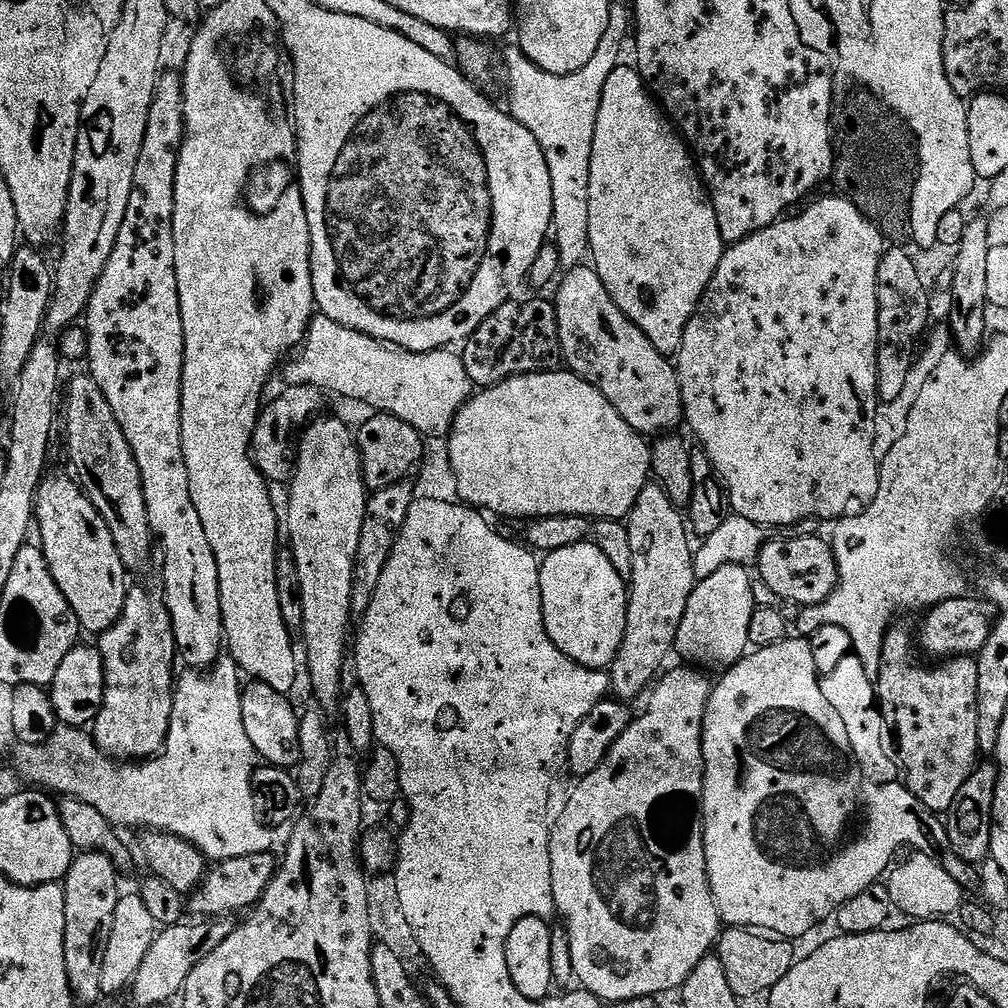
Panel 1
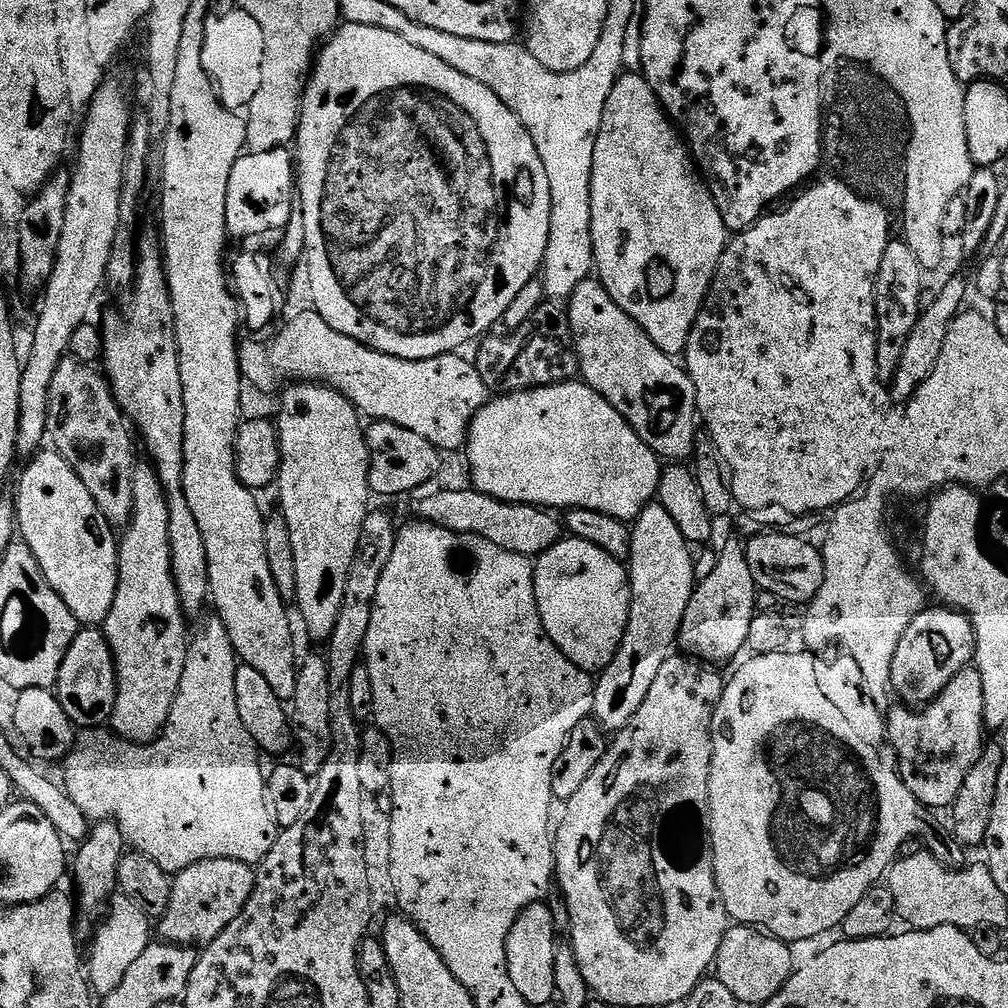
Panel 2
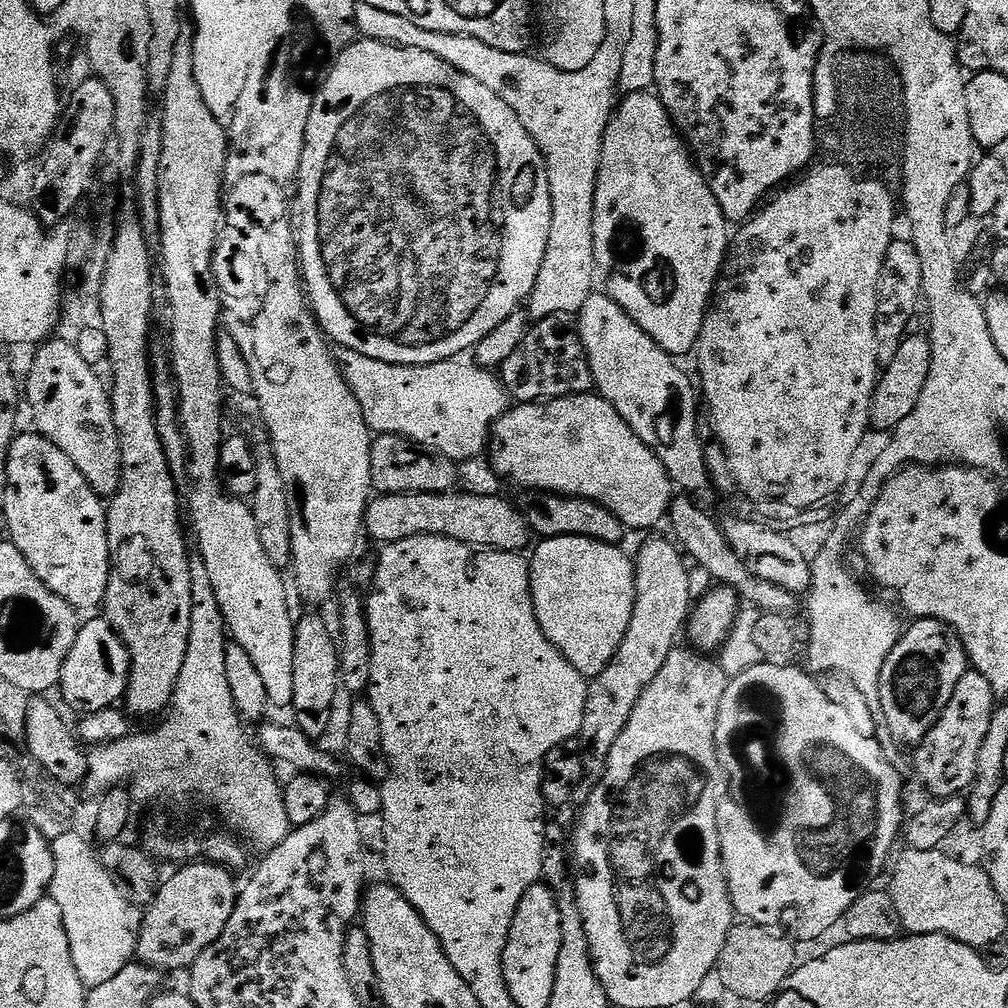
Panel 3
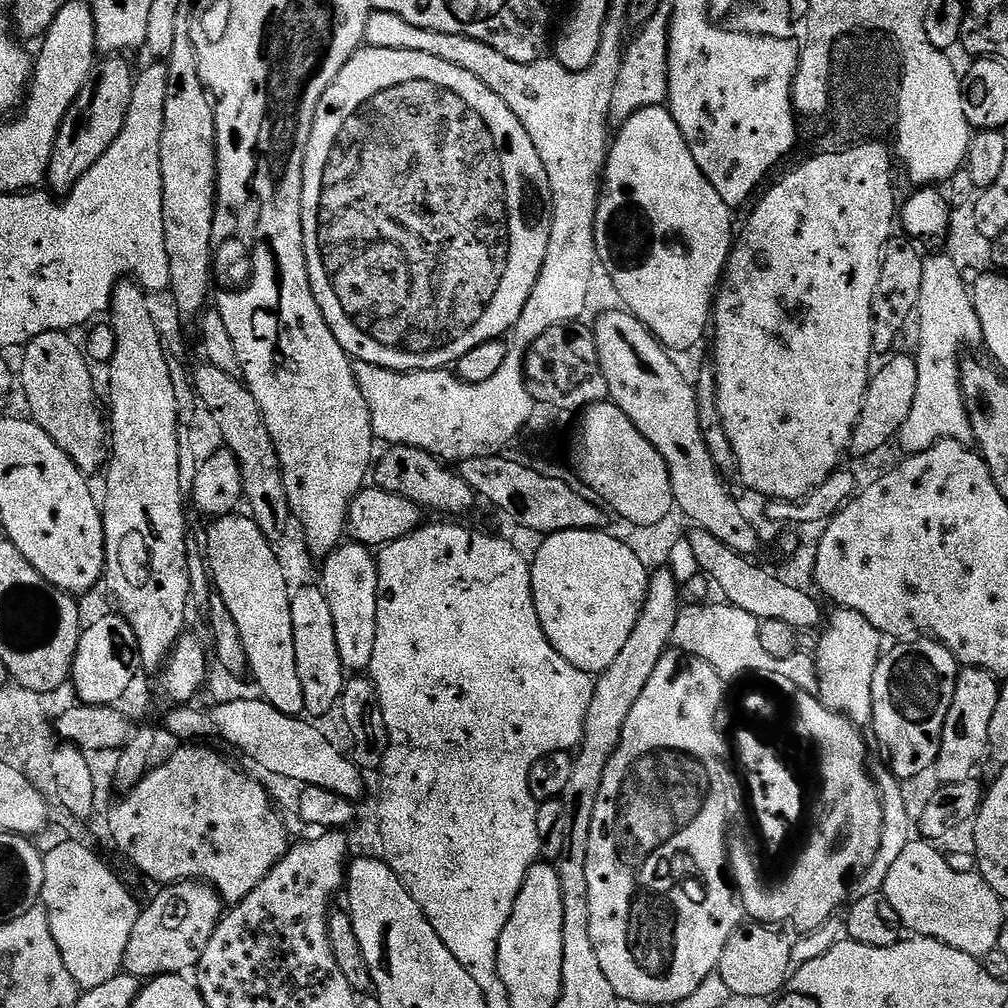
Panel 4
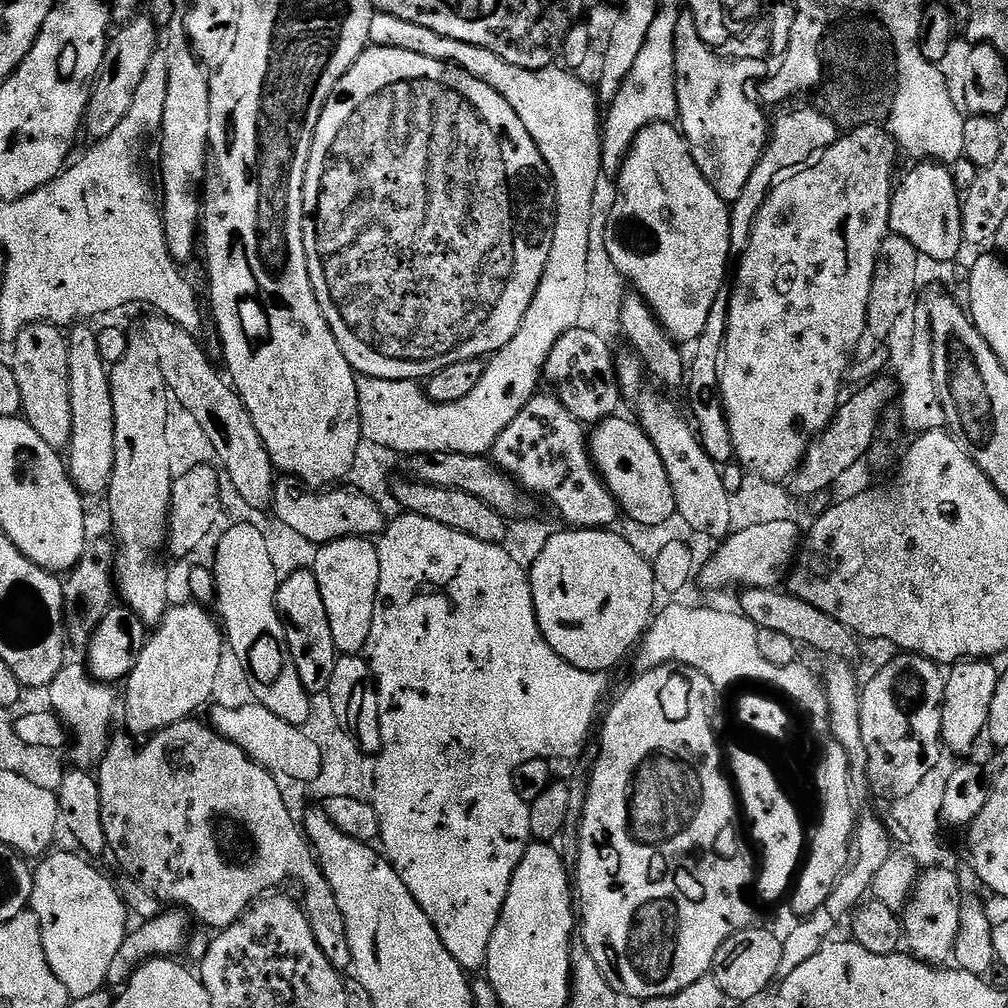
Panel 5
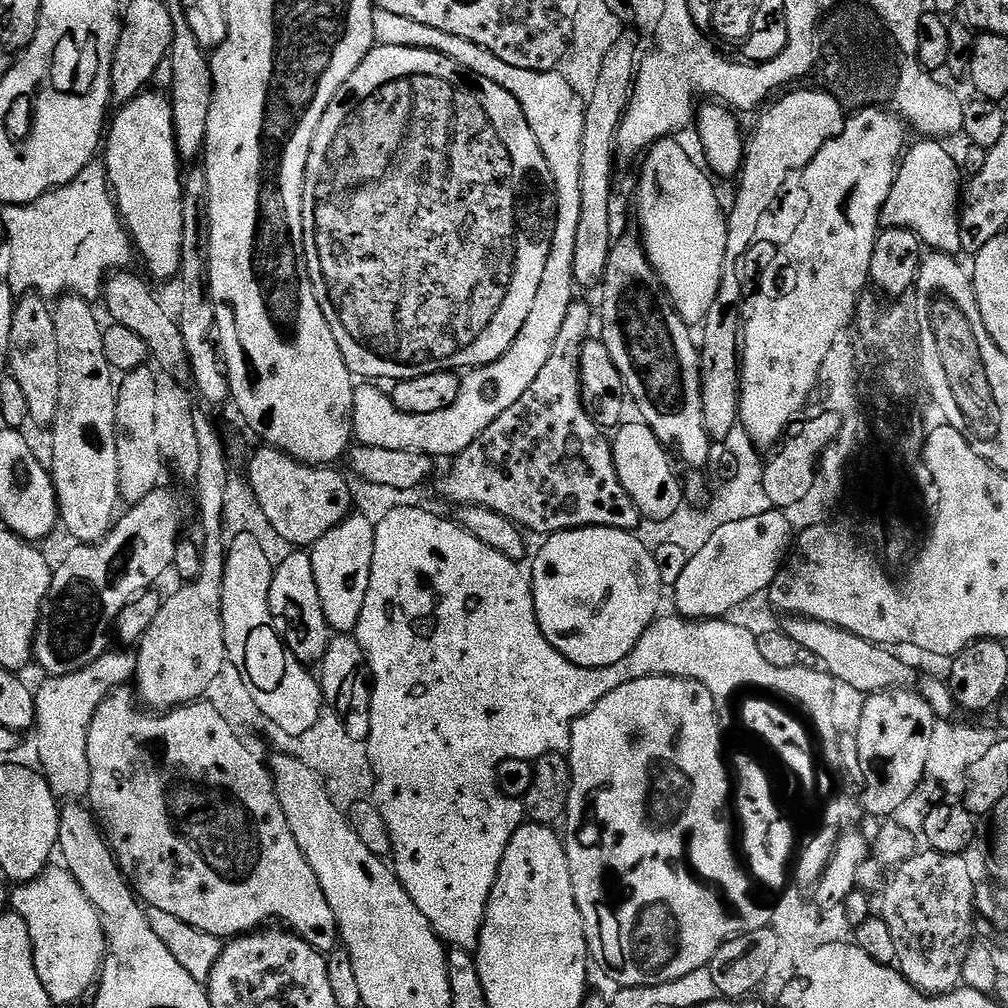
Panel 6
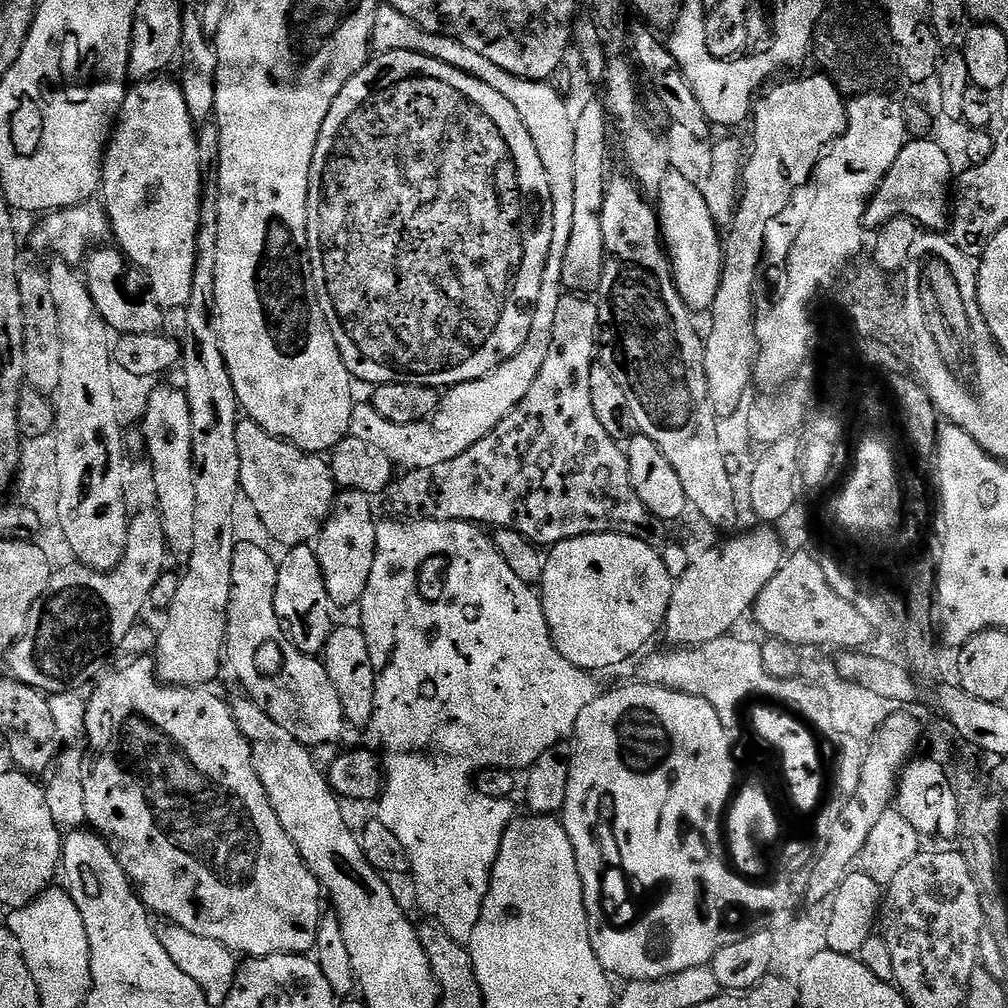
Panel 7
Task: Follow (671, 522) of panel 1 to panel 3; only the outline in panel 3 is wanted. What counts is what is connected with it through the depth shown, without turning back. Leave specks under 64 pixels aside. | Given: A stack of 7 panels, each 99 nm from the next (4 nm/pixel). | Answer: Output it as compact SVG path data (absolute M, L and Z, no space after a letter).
M648 540L641 546L640 553L635 553L636 601L626 638L622 638L622 646L618 646L606 670L588 685L586 710L582 714L578 737L578 755L585 777L574 790L573 805L584 805L596 788L597 780L604 777L608 755L614 750L614 742L618 742L618 734L626 730L626 722L630 722L638 698L642 698L646 686L658 678L658 670L662 670L666 658L670 658L673 648L677 647L679 640L676 639L682 636L689 620L694 604L689 593L690 568L681 549L668 540Z

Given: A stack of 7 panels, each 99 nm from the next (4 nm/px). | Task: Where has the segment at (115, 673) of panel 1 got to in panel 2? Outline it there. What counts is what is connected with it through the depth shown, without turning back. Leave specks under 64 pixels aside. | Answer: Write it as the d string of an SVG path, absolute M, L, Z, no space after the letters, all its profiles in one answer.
M140 462L136 465L134 510L123 532L118 540L120 562L116 565L118 586L114 594L114 606L110 606L110 614L102 625L103 634L112 651L113 662L116 664L116 701L110 717L110 728L123 740L131 740L133 744L147 744L160 735L170 718L170 710L174 706L178 686L182 682L182 670L186 670L190 643L190 631L188 632L187 626L184 625L186 613L181 605L172 573L168 493L164 491L151 463Z

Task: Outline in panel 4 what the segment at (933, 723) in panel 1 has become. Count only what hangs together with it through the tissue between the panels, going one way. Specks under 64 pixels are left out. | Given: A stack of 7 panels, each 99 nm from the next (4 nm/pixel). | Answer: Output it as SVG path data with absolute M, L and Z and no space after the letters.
M961 667L956 677L956 693L952 699L950 710L946 714L944 732L940 736L940 753L934 765L934 772L941 776L944 784L964 784L972 776L972 771L979 766L988 754L988 735L990 734L990 714L994 714L994 706L998 706L1001 681L991 672L981 668Z

